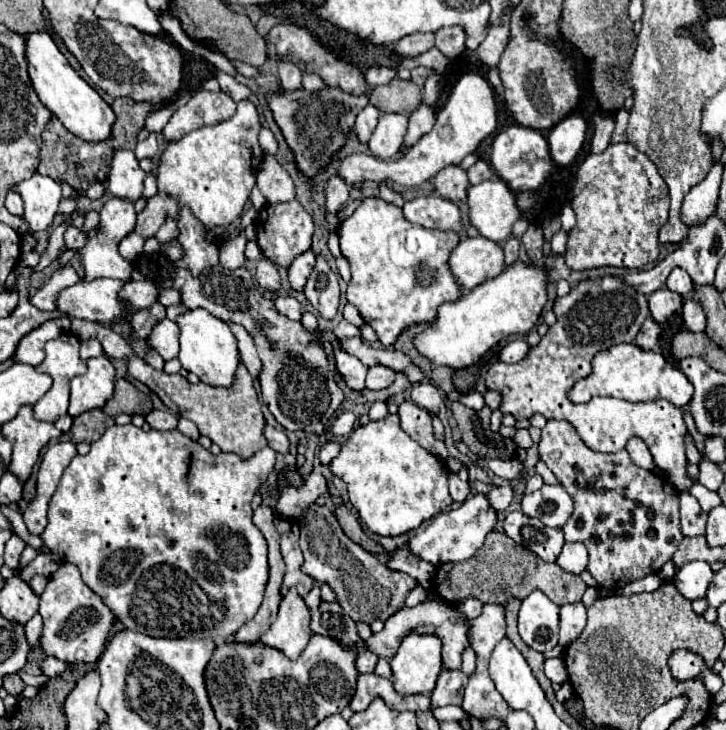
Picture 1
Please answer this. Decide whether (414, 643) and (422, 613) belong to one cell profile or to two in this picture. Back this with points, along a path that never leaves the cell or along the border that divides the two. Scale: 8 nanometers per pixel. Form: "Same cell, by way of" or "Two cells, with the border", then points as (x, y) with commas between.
Two cells, with the border (389, 660), (397, 653), (403, 638), (406, 638), (409, 634), (435, 635), (442, 642), (441, 656), (444, 669)

